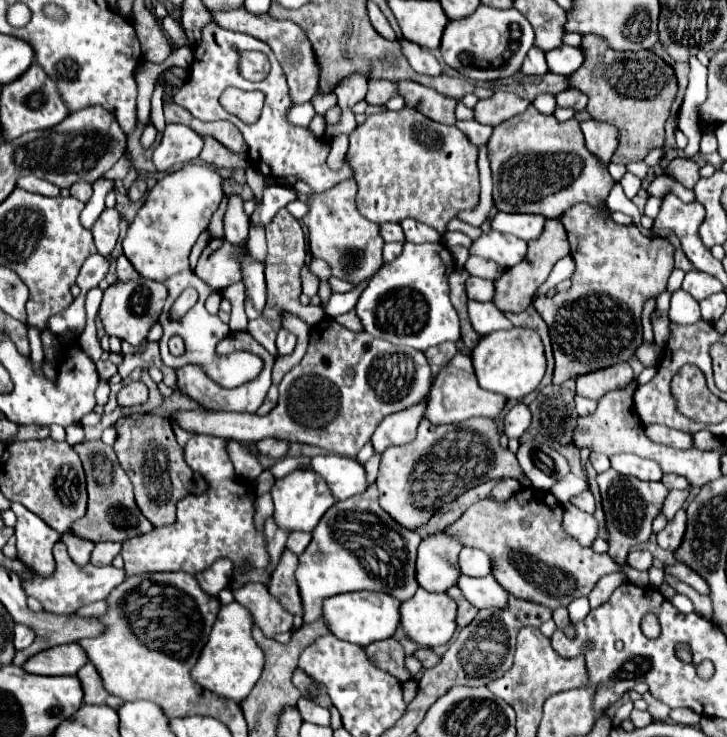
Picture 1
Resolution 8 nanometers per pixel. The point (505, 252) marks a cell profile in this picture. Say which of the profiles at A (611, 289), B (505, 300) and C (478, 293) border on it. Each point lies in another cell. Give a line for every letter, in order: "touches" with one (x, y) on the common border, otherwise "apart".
A: apart
B: touches (523, 257)
C: apart

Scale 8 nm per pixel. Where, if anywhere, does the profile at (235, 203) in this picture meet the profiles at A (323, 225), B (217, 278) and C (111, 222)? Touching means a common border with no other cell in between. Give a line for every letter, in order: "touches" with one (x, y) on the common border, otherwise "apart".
A: apart
B: touches (233, 244)
C: apart

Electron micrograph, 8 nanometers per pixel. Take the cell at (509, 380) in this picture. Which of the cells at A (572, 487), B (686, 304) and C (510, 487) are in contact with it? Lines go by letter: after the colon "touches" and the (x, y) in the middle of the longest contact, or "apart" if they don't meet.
A: apart
B: apart
C: apart

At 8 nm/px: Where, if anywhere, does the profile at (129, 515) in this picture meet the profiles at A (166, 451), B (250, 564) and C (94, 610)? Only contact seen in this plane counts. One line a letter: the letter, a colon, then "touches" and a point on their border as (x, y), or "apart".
A: touches (132, 487)
B: touches (137, 535)
C: apart

